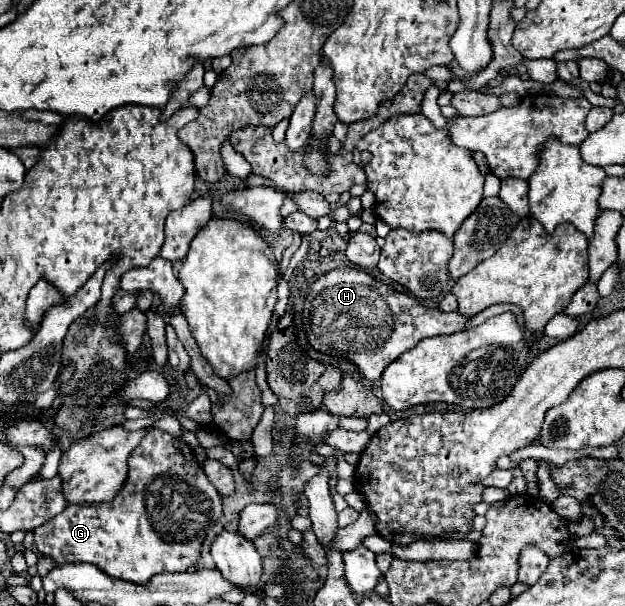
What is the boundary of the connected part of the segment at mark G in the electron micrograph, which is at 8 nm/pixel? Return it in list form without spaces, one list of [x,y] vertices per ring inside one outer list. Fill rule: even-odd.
[[[150,429],[140,445],[130,453],[128,479],[110,503],[82,503],[68,505],[62,515],[46,521],[34,531],[36,549],[42,555],[50,555],[56,565],[64,563],[94,563],[106,575],[124,579],[130,583],[146,583],[152,575],[162,571],[186,571],[200,557],[200,545],[206,531],[222,515],[220,493],[206,479],[202,467],[194,459],[194,451],[166,431]]]

